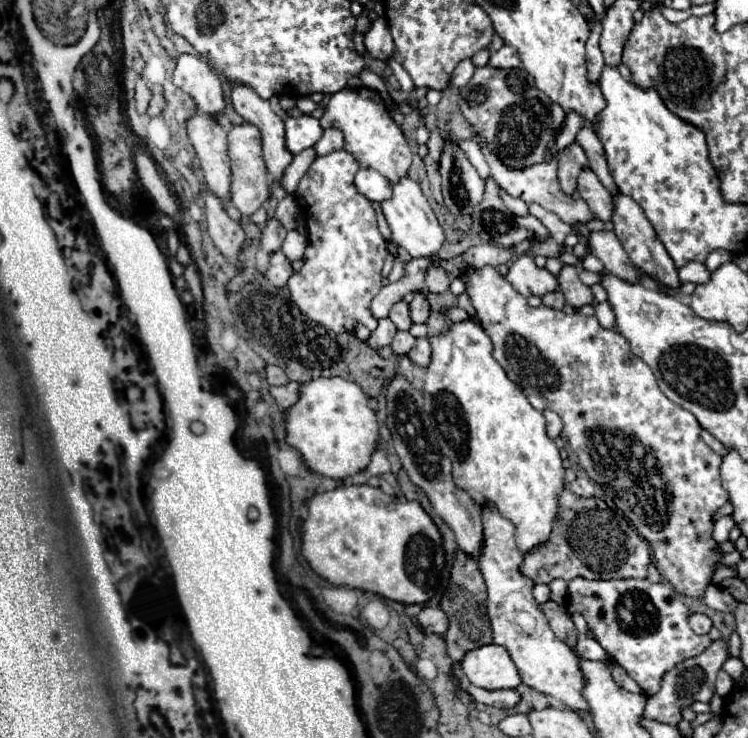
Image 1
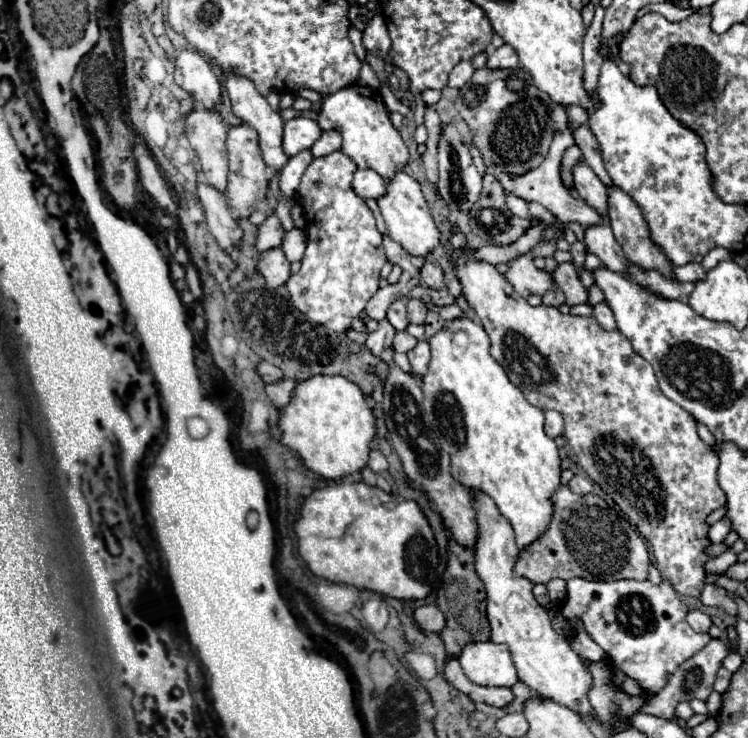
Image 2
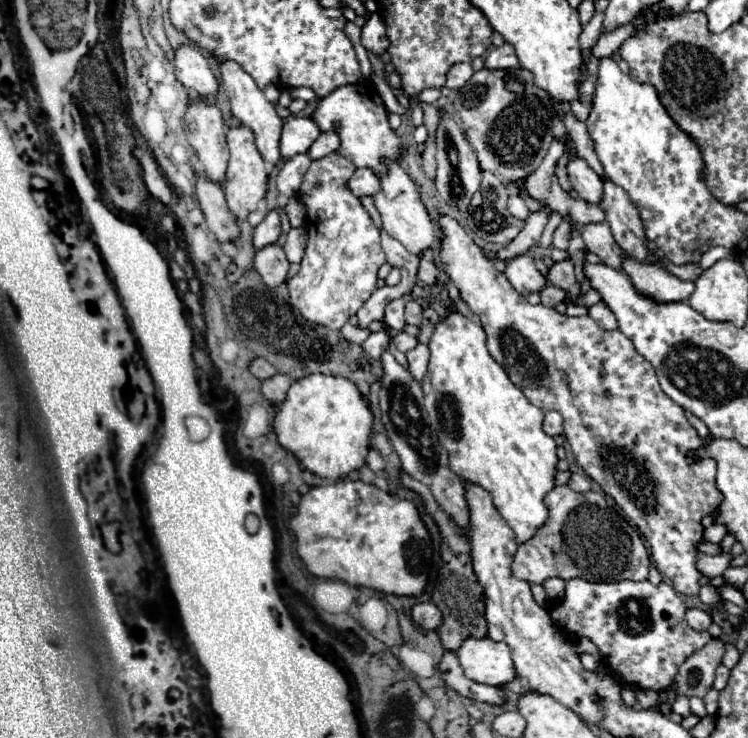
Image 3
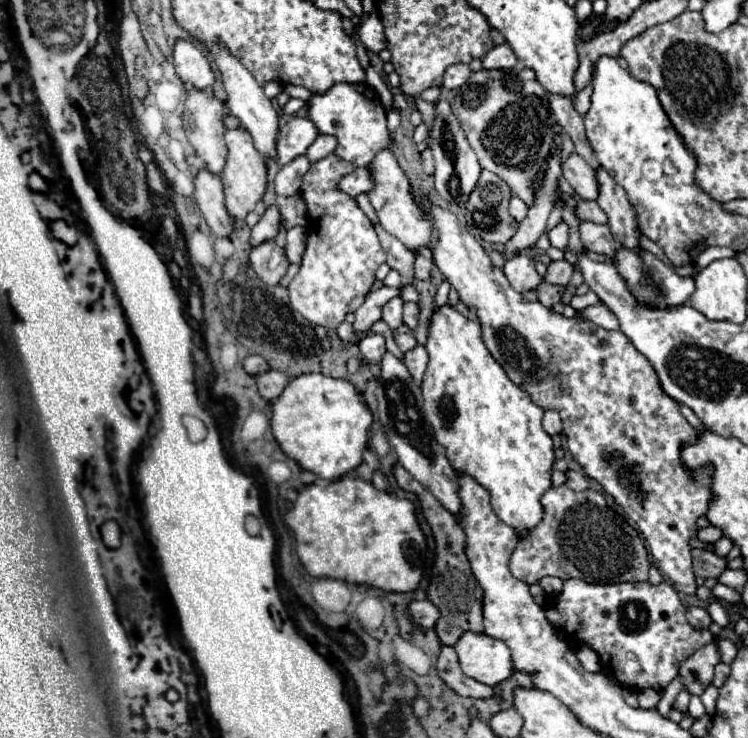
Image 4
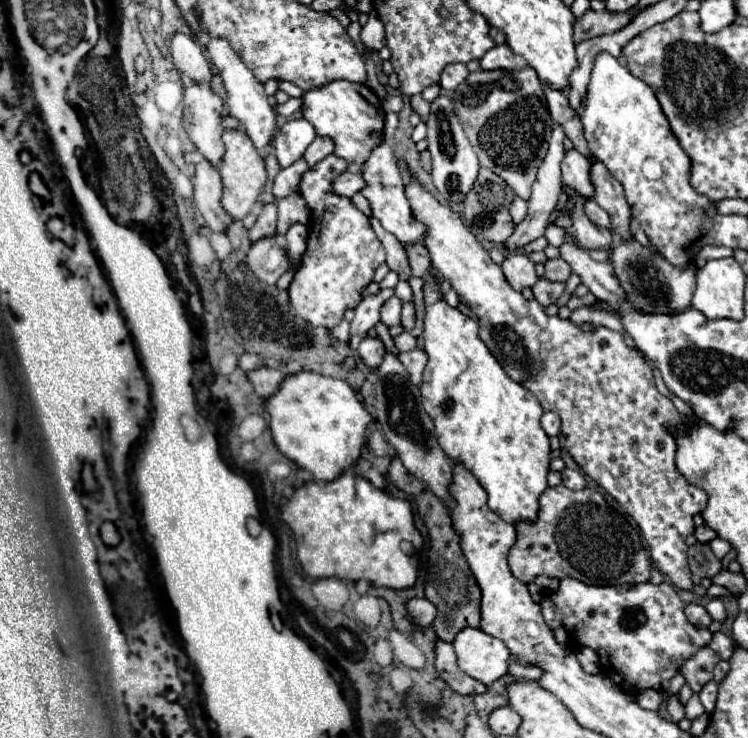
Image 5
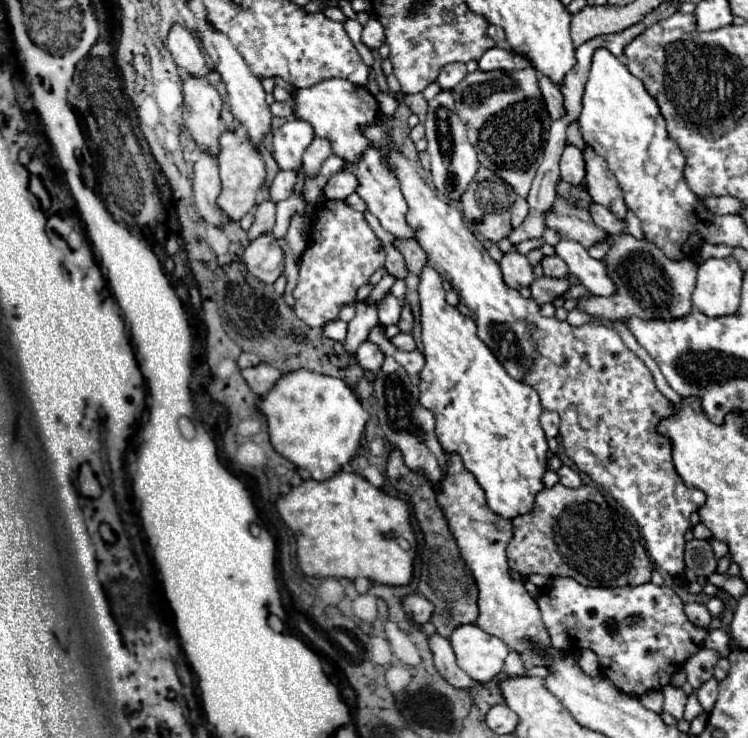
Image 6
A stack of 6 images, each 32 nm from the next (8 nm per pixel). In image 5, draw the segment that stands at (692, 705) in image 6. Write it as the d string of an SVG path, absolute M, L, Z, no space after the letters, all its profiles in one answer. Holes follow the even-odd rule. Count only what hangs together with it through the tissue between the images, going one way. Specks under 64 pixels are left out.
M692 694L692 698L686 702L686 718L688 720L694 720L700 714L704 714L704 706L700 704L700 698L696 694Z

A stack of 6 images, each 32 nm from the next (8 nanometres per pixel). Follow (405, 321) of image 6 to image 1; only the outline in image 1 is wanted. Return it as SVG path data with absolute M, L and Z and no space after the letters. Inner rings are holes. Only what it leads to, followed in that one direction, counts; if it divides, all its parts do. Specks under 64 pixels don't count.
M414 296L414 300L408 304L410 308L410 318L414 324L422 324L426 322L426 318L430 316L430 304L426 300L426 296Z

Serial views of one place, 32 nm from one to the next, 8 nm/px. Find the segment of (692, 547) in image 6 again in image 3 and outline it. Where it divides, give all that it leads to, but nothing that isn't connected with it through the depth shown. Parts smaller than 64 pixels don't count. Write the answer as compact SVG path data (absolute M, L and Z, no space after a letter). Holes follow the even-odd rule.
M704 552L696 554L696 568L702 576L706 578L716 578L722 576L724 570L730 566L732 556L730 554L718 554L718 556L708 556Z

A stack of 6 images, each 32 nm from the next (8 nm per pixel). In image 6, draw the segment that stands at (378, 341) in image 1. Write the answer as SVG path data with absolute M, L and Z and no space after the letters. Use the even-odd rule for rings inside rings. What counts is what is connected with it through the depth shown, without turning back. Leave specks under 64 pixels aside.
M366 340L358 352L356 352L356 360L358 366L366 372L366 374L378 374L382 362L384 362L384 354L380 352L380 348L376 344L372 344L370 340Z

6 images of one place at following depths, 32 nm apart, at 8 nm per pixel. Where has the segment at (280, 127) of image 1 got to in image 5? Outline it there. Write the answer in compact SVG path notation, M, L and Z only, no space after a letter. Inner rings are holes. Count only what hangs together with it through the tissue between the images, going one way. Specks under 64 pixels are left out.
M208 38L206 50L208 50L210 60L214 62L216 70L220 72L220 76L224 80L224 86L226 86L226 92L228 92L228 110L230 110L230 114L240 120L240 124L246 128L250 140L254 142L254 146L258 150L270 148L272 136L276 132L276 114L274 114L272 106L268 104L268 96L264 92L262 84L254 78L254 74L242 62L242 58L232 50L232 46L226 38Z

